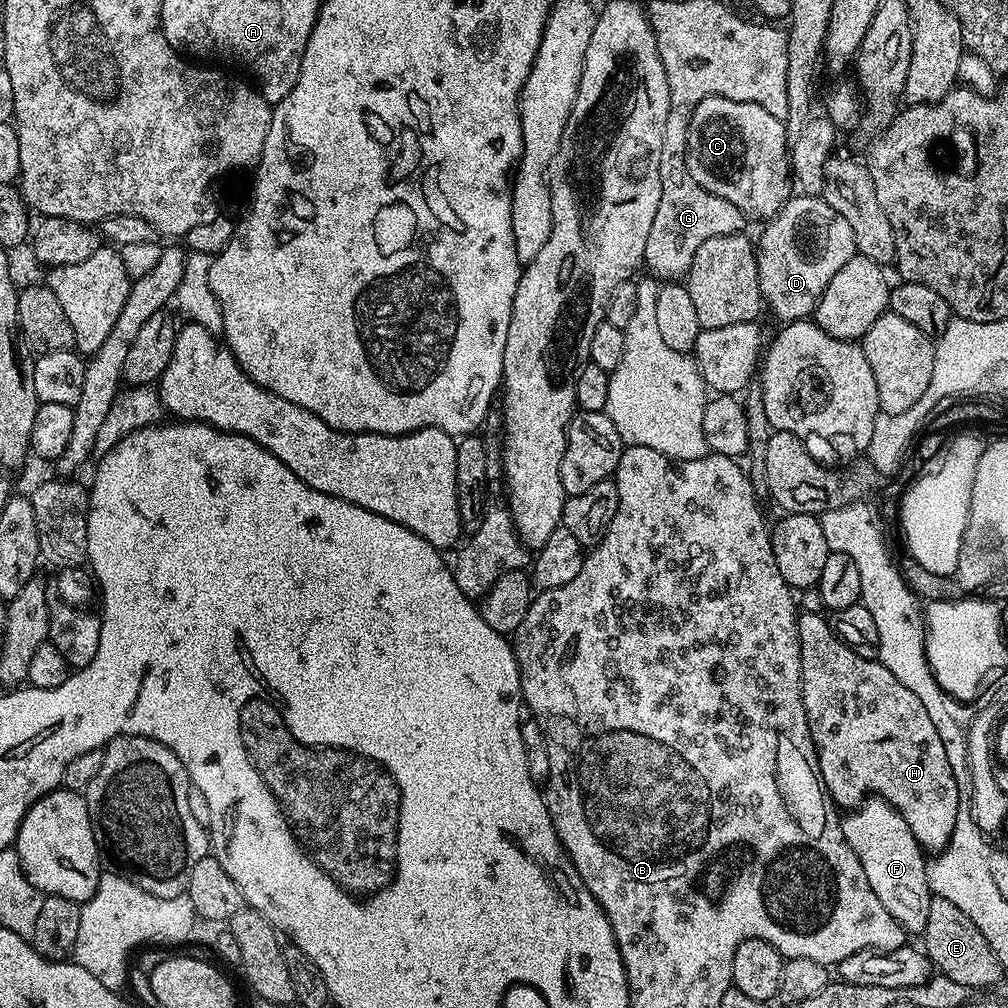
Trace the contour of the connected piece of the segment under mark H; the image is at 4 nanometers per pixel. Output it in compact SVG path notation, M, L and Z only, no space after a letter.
M800 612L796 625L800 643L802 702L825 793L840 810L860 807L869 794L885 800L898 810L898 814L902 814L902 818L906 818L906 826L910 826L925 853L939 854L953 843L958 810L962 805L962 784L954 760L948 756L946 746L921 700L911 690L906 690L906 686L902 686L902 682L898 682L898 678L894 678L879 659L871 660L862 658L862 654L854 654L846 642L838 639L831 623L824 618L819 612Z

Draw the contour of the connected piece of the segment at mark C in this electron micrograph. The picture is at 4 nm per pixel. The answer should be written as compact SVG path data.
M725 96L698 102L688 121L686 172L710 194L738 206L745 217L757 216L760 222L771 220L794 195L785 121L774 118L762 106Z

